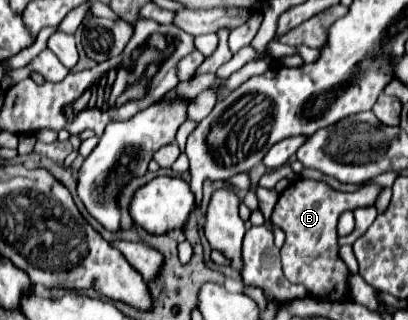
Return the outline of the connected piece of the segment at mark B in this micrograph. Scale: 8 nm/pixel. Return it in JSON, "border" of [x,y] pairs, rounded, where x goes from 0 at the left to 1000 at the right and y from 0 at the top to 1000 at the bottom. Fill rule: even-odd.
{"border":[[[733,556],[689,600],[664,694],[699,725],[699,763],[689,775],[694,856],[713,888],[743,888],[762,931],[806,944],[860,938],[855,838],[831,800],[826,763],[826,688],[836,663],[870,656],[880,644],[919,638],[934,581],[895,575],[875,600],[831,600],[806,588],[797,569]]]}

